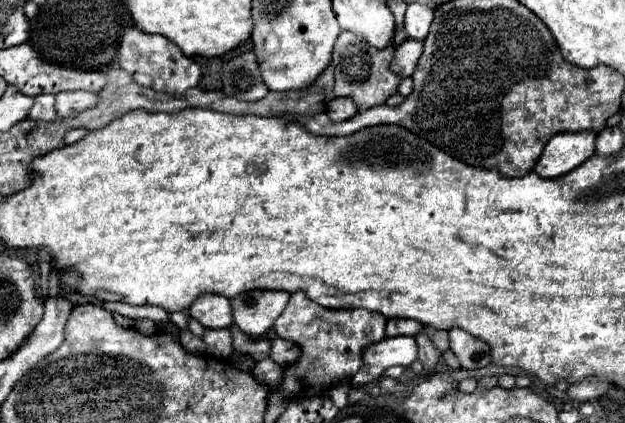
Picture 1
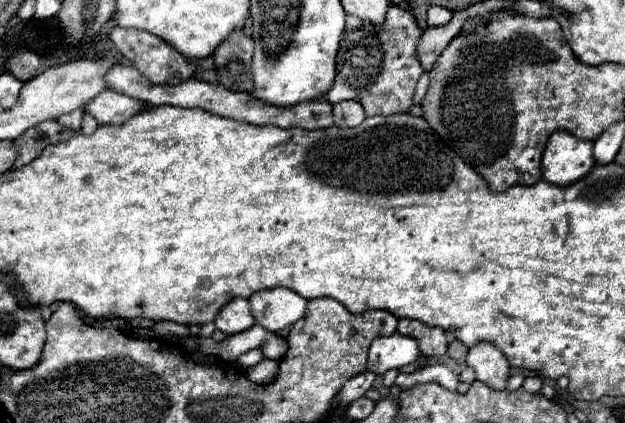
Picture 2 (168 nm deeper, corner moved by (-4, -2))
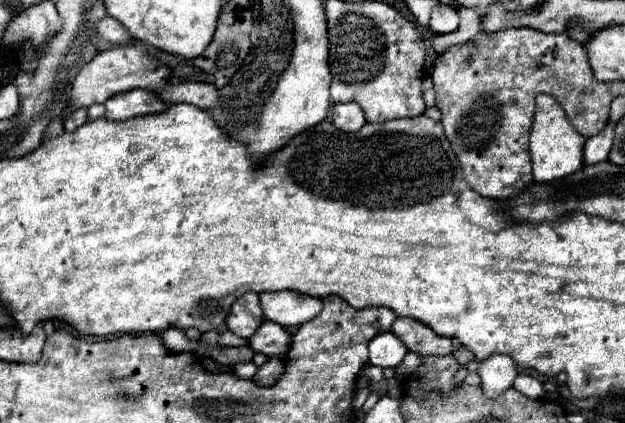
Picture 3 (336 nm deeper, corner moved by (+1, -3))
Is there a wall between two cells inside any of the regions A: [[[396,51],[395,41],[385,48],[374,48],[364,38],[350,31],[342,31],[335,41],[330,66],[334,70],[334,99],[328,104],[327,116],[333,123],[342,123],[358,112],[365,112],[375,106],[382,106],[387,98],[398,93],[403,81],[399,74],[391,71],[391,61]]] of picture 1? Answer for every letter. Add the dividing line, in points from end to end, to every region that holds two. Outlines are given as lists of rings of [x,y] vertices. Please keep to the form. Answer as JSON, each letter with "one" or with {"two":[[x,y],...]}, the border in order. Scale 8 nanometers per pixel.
{"A":{"two":[[334,97],[348,97],[358,110]]}}

